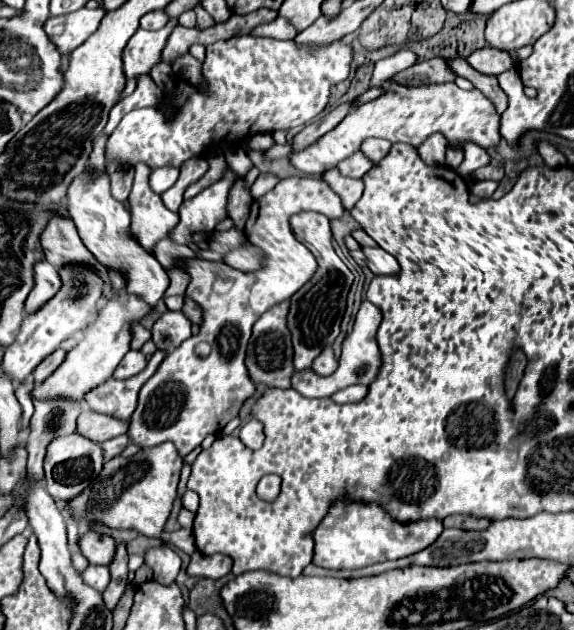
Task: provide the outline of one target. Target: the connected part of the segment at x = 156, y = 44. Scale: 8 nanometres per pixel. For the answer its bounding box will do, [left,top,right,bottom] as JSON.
[122,19,176,77]

